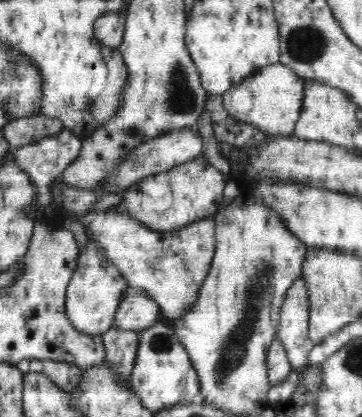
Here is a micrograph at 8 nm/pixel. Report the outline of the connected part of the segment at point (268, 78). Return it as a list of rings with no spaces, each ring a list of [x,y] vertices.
[[[273,63],[264,66],[251,77],[222,96],[223,106],[237,120],[256,126],[267,135],[289,136],[294,134],[303,108],[307,80],[284,64]]]

